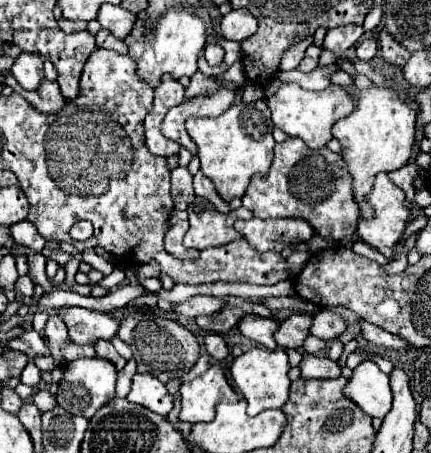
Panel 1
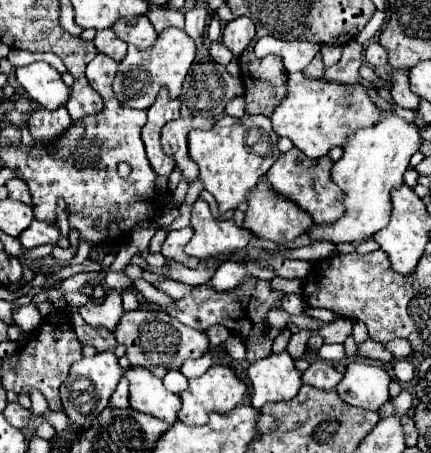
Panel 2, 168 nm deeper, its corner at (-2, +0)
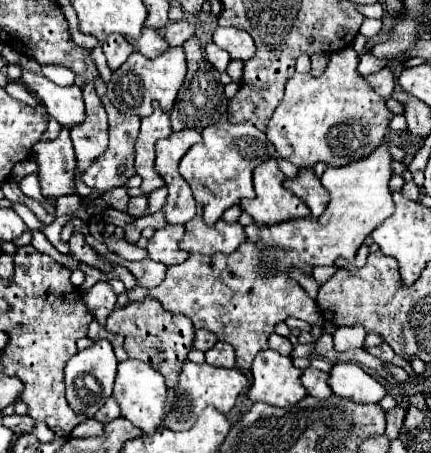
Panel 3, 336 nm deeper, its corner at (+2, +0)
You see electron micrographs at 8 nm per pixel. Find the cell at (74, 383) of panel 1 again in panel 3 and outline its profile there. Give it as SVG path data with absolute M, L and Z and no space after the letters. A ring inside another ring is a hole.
M106 339L94 343L92 347L88 347L84 351L78 351L66 363L66 401L72 407L72 411L82 413L88 419L94 417L94 413L112 395L112 387L114 387L114 379L116 379L116 367L118 367L118 361L114 357L112 345Z

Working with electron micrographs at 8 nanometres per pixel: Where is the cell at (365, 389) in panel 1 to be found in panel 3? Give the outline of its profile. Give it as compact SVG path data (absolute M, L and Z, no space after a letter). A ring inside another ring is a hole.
M336 363L330 371L328 385L334 395L354 403L380 403L386 395L386 387L356 363Z

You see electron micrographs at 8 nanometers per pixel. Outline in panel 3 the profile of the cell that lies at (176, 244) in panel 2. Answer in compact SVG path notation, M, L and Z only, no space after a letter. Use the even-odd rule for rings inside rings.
M166 225L154 233L148 241L148 255L152 261L160 261L164 265L180 265L186 261L188 253L180 249L180 241L184 237L184 225Z

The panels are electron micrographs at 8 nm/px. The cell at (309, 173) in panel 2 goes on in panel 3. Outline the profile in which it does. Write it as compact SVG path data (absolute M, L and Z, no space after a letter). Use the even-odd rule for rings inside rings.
M300 169L296 177L284 181L284 187L298 195L310 207L312 217L320 217L330 201L330 195L322 187L320 177L314 173L314 169Z

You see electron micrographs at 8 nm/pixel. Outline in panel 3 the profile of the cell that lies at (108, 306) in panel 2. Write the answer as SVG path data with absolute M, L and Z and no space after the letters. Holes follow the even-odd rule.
M104 281L96 283L86 295L82 295L82 301L100 325L106 325L108 315L116 307L116 295L114 295L112 287Z

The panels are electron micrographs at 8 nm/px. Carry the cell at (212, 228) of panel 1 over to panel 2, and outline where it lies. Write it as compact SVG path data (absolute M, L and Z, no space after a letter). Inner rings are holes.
M198 199L192 209L190 225L194 229L194 237L186 245L186 253L198 259L244 249L252 239L252 233L244 227L238 227L234 221L214 219L208 203L202 199Z

